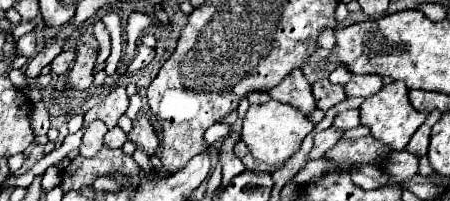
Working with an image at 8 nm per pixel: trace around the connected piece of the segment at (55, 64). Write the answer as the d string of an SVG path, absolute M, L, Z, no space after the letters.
M65 49L65 51L61 51L61 53L51 61L51 71L53 71L55 75L63 75L63 73L67 73L67 71L71 69L73 61L75 61L75 51L73 51L73 49Z

